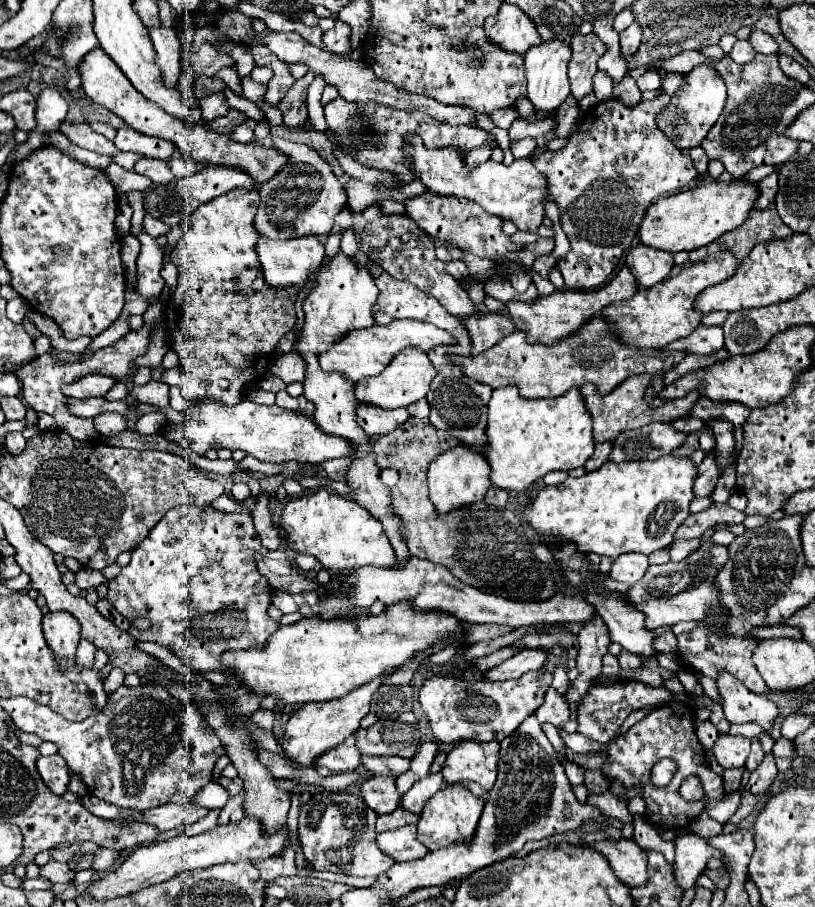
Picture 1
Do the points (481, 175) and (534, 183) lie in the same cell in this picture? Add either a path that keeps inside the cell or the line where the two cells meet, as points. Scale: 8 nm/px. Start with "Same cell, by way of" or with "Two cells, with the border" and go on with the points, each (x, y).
Same cell, by way of (508, 175)

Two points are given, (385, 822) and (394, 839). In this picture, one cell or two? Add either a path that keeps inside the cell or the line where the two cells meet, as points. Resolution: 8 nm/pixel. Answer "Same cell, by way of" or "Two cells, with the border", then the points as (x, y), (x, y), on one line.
Two cells, with the border (377, 835), (381, 834), (382, 832), (387, 832), (388, 830), (398, 829), (402, 828), (402, 826), (407, 826), (408, 824), (416, 823)

